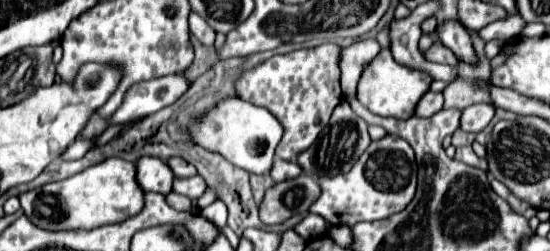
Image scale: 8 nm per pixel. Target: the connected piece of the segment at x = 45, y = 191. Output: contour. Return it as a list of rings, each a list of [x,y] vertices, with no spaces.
[[[106,158],[80,174],[24,192],[18,198],[26,218],[30,218],[34,226],[54,232],[92,230],[98,226],[116,224],[142,212],[144,206],[144,190],[136,182],[136,164],[122,158]]]

